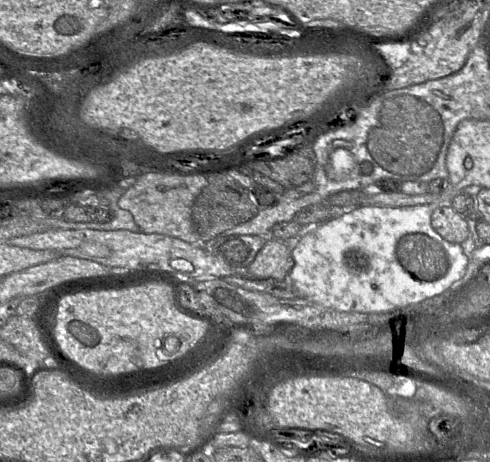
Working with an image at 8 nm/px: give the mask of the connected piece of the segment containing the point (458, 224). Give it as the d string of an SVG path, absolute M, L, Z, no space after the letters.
M451 205L437 207L431 215L431 226L444 240L461 244L468 236L466 220Z

